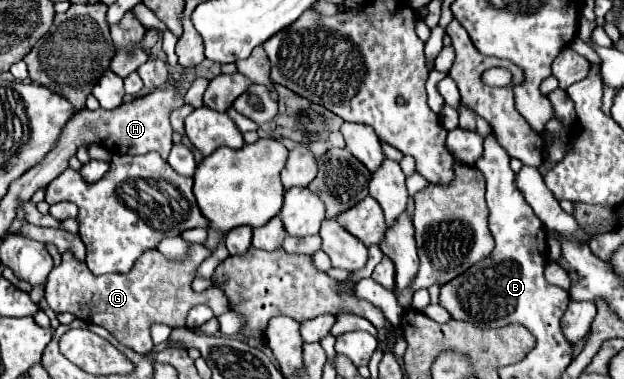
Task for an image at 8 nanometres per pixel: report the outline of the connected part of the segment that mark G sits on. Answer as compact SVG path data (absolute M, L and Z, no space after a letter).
M192 244L188 262L168 262L168 258L164 258L164 254L154 248L146 250L128 274L94 276L88 270L86 262L80 262L72 252L64 252L62 264L56 266L48 276L46 302L54 312L70 312L88 324L102 326L112 332L112 336L120 344L132 348L138 354L146 354L154 348L154 344L150 342L152 324L160 322L172 328L186 326L188 310L196 304L210 306L216 316L228 310L228 300L220 290L208 288L196 294L190 286L196 276L196 268L210 254L212 252L206 250L202 244Z

